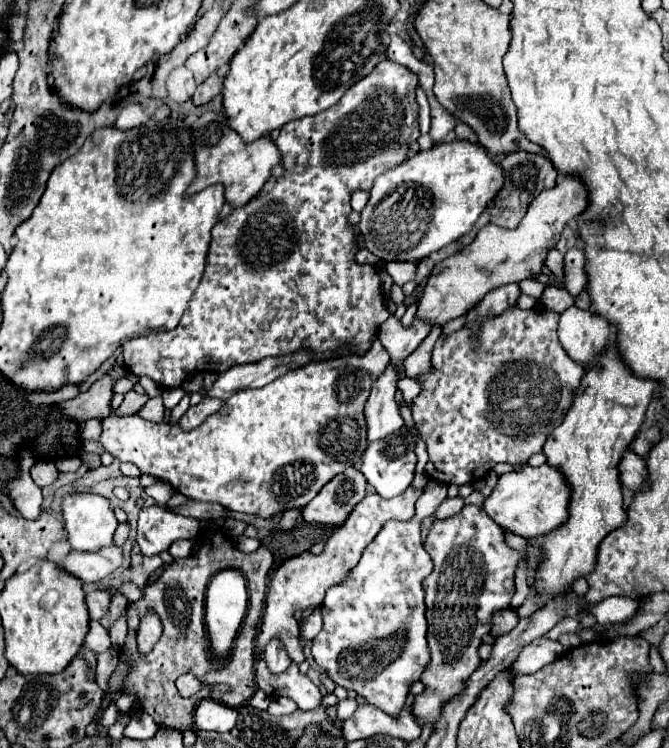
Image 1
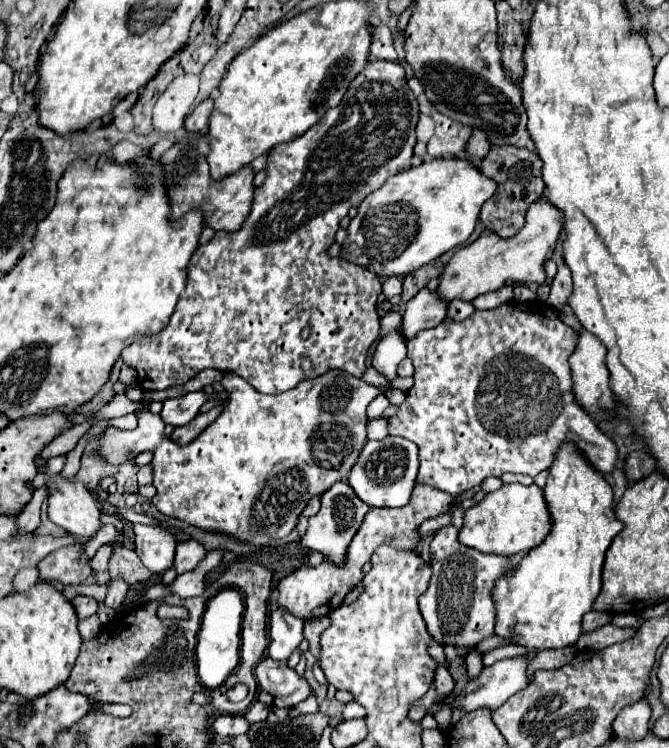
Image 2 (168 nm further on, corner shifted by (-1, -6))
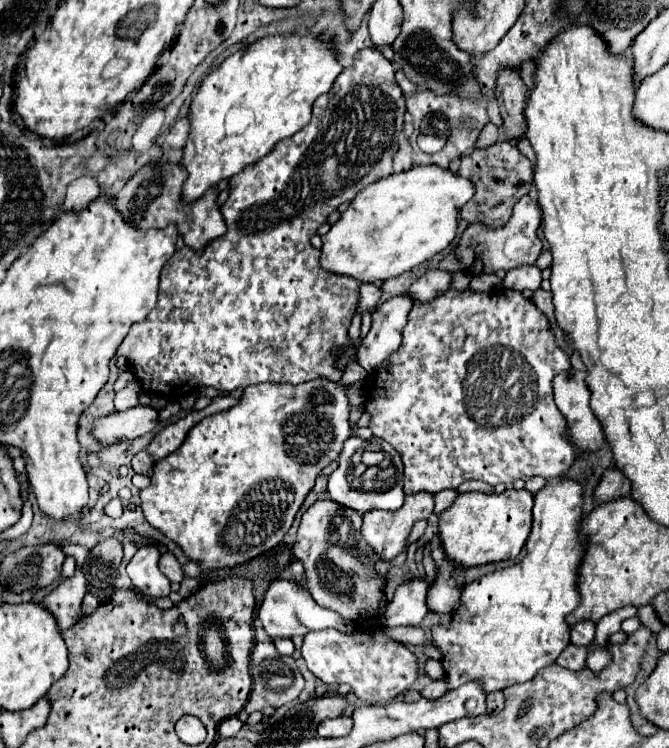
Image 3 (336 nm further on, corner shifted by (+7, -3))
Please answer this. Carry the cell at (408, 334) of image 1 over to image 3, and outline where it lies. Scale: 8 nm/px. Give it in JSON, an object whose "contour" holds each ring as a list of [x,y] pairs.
{"contour":[[[428,270],[424,276],[420,276],[408,290],[408,296],[414,302],[426,304],[434,298],[442,296],[450,288],[450,272],[444,270]]]}

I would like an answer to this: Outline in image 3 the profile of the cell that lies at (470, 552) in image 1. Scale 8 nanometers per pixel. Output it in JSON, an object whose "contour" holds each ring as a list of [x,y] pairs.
{"contour":[[[440,534],[430,540],[430,556],[438,568],[434,582],[428,588],[426,604],[430,612],[454,618],[460,608],[460,594],[464,588],[464,568],[448,558]]]}

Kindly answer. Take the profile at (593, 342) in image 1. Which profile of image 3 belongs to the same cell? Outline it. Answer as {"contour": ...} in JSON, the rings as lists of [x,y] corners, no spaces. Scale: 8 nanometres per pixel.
{"contour":[[[582,370],[558,374],[554,378],[554,402],[564,414],[570,428],[570,438],[578,450],[594,452],[604,444],[604,428],[590,408],[586,376],[588,372]]]}

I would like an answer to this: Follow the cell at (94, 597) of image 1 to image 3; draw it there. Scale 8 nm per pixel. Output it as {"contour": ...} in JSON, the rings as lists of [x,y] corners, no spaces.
{"contour":[[[76,572],[72,578],[66,578],[58,584],[58,588],[54,588],[44,600],[42,604],[56,616],[56,622],[62,630],[70,628],[72,624],[76,624],[76,620],[80,620],[82,612],[80,612],[80,604],[82,598],[86,594],[86,580],[82,572]]]}

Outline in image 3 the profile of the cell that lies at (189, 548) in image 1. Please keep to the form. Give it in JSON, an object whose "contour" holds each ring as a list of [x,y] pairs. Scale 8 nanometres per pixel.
{"contour":[[[172,552],[162,554],[162,558],[160,558],[160,570],[172,582],[180,582],[182,580],[182,568],[180,568],[180,564],[178,564],[178,560],[176,560],[176,556]]]}

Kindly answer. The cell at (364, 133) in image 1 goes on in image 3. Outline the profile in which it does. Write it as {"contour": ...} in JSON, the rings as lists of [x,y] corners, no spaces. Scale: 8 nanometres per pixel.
{"contour":[[[364,48],[354,56],[354,62],[344,68],[344,72],[336,78],[336,84],[332,90],[318,98],[314,104],[312,120],[308,126],[304,126],[296,136],[290,136],[288,140],[280,140],[272,152],[264,158],[260,158],[256,164],[244,168],[244,172],[232,176],[230,180],[230,198],[222,204],[222,216],[226,220],[228,232],[226,236],[220,236],[204,246],[202,252],[196,252],[188,246],[180,248],[174,252],[174,256],[168,260],[164,266],[164,272],[160,276],[160,296],[156,308],[148,314],[144,322],[138,322],[130,328],[128,336],[120,344],[116,356],[126,356],[126,360],[132,366],[132,372],[136,380],[140,382],[142,390],[152,394],[152,392],[162,392],[170,396],[172,392],[178,390],[188,390],[188,388],[198,388],[198,386],[212,386],[216,390],[232,392],[236,388],[248,388],[252,384],[264,384],[264,382],[288,382],[288,384],[302,384],[314,378],[328,378],[328,380],[340,380],[342,370],[336,366],[340,356],[352,348],[352,340],[348,336],[348,328],[352,322],[352,316],[358,308],[360,302],[360,280],[352,276],[340,276],[334,272],[328,272],[320,264],[320,250],[316,250],[310,244],[310,238],[316,234],[316,230],[328,220],[328,214],[332,214],[342,202],[352,202],[358,192],[362,192],[366,186],[372,182],[386,178],[392,174],[392,158],[398,152],[398,138],[404,128],[404,114],[406,114],[406,104],[404,104],[404,94],[400,86],[394,80],[394,66],[388,58],[382,56],[378,48]]]}

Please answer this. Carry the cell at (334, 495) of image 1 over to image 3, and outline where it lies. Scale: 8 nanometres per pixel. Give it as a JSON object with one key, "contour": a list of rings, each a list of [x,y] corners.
{"contour":[[[330,498],[316,500],[302,514],[298,538],[292,548],[294,556],[306,568],[308,590],[312,598],[320,606],[338,612],[346,620],[378,616],[378,612],[386,606],[386,578],[374,576],[374,562],[378,556],[368,544],[364,544],[360,536],[360,524],[360,512],[346,508]]]}

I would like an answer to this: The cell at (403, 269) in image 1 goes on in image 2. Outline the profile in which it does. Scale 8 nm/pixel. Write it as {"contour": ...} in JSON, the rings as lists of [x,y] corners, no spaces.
{"contour":[[[388,277],[382,281],[382,293],[386,295],[386,299],[400,295],[400,291],[402,291],[402,279],[400,277]]]}

